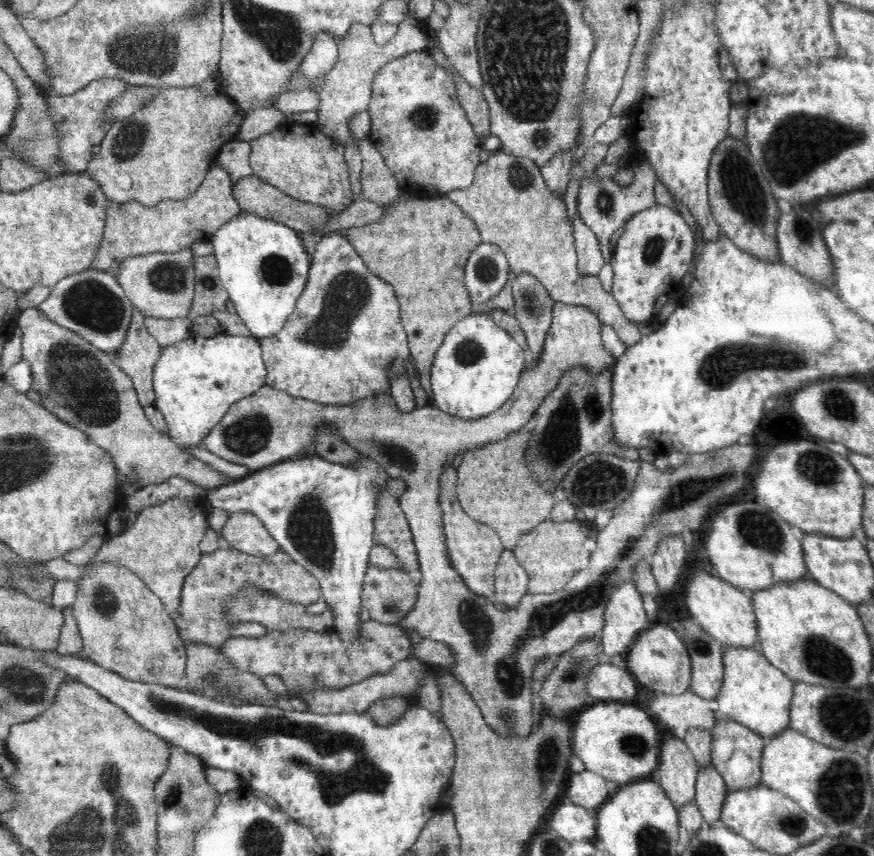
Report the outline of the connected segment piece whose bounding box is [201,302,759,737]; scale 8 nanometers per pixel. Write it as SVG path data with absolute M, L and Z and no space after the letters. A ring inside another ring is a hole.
M555 302L553 305L553 320L544 341L544 352L538 362L528 361L519 383L510 400L502 405L495 413L474 421L461 420L451 414L442 412L439 408L426 404L408 414L397 409L390 392L378 394L374 398L356 400L348 406L324 406L304 398L294 398L292 395L278 390L268 384L262 386L254 394L241 398L232 404L221 422L210 430L204 437L202 446L228 462L242 464L250 471L257 471L272 464L316 453L314 437L321 425L330 425L340 438L359 452L377 462L390 477L405 482L406 490L399 497L400 508L406 513L410 530L413 534L416 553L420 560L418 573L418 600L414 610L399 622L406 632L416 632L422 638L428 638L444 643L454 653L454 668L451 671L458 676L459 683L465 686L474 702L479 706L487 725L502 737L527 737L532 728L532 707L536 704L536 688L532 679L532 671L540 658L553 654L558 658L563 652L570 650L577 642L586 637L600 635L604 628L604 610L608 606L608 598L612 598L612 590L624 582L633 580L632 572L642 560L652 562L654 552L658 550L658 542L672 540L681 536L684 530L690 530L698 537L703 531L705 521L718 506L734 501L733 499L744 490L750 472L754 470L754 462L758 459L756 446L731 444L724 448L706 453L692 454L686 462L674 469L674 472L660 471L654 463L633 461L602 452L588 454L568 470L560 484L563 498L571 502L576 509L580 522L608 522L599 532L595 531L594 548L589 555L589 566L576 574L568 584L554 594L524 594L518 606L500 610L484 596L472 592L462 576L453 568L446 533L444 533L444 513L440 508L440 476L444 466L452 464L456 454L466 454L468 450L476 450L486 446L488 442L500 442L504 438L520 431L531 419L535 419L537 408L548 392L552 392L560 378L574 367L586 367L592 374L602 374L604 370L612 370L617 360L604 349L602 343L602 324L592 310L584 306L568 305Z

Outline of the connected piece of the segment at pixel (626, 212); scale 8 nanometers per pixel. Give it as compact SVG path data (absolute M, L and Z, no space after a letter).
M647 160L636 162L632 169L634 171L633 181L624 187L616 183L614 177L596 176L596 171L586 173L579 182L577 213L586 226L591 227L594 235L598 237L600 250L604 256L608 256L608 241L612 238L612 234L618 230L618 227L624 226L632 218L632 215L656 204L654 184L657 180L651 162Z

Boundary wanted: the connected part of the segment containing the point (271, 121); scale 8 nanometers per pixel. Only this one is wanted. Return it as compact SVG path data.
M254 107L246 111L240 134L235 140L250 143L263 134L270 134L278 125L286 122L287 116L278 108Z

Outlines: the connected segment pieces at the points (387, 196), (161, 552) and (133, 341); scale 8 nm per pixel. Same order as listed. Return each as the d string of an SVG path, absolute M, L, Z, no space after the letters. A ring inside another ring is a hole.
M367 139L358 141L362 157L362 198L379 205L392 204L403 192L399 180L387 167L382 153Z
M172 497L161 505L143 508L140 512L137 512L137 519L131 527L125 528L120 535L102 543L92 562L96 565L110 563L110 565L131 570L165 604L167 614L170 614L173 618L179 618L180 594L182 594L184 580L201 560L203 554L200 542L202 542L206 530L210 527L208 512L199 511L203 500L204 498L201 497L191 499Z
M134 308L126 338L112 359L132 379L143 407L153 404L153 368L162 354L161 344L147 330L144 318L142 312Z

